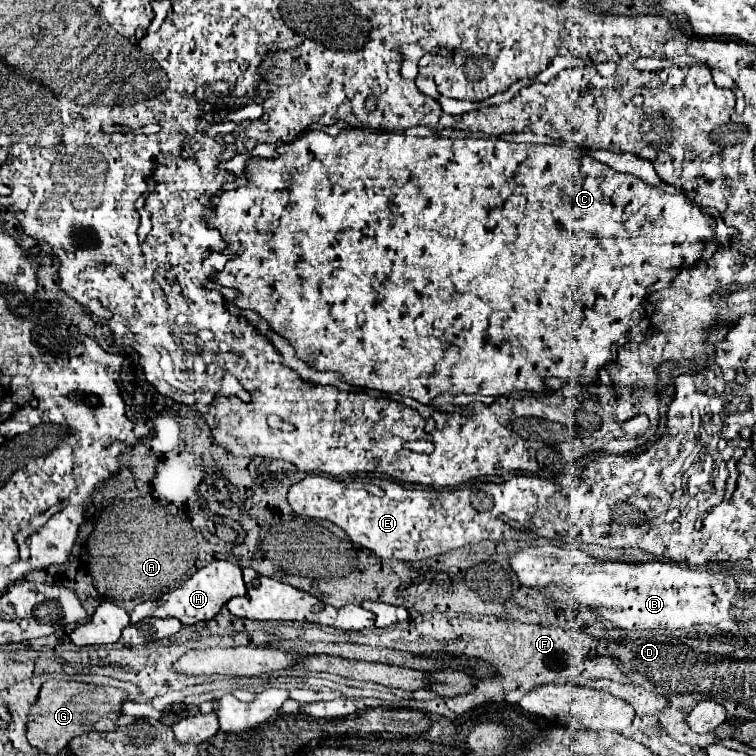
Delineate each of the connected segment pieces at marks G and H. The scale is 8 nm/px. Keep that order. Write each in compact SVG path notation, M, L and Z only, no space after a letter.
M46 680L42 684L38 702L28 716L28 742L48 754L58 754L72 738L82 732L108 732L118 728L122 704L128 700L128 692L114 686L96 686L74 680Z
M214 560L212 564L200 568L192 578L188 578L176 590L166 592L156 600L148 600L148 602L142 602L142 604L134 606L134 610L130 614L130 622L136 624L142 618L150 618L150 616L156 616L156 618L172 616L172 618L178 618L182 624L196 624L200 620L214 618L230 598L244 596L244 594L246 594L246 588L244 588L244 582L242 582L240 566L236 566L232 562L226 562L226 560Z

